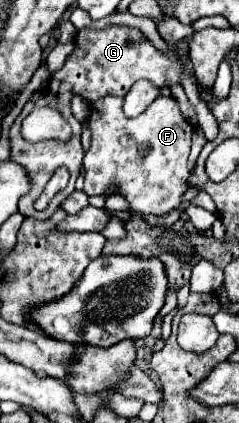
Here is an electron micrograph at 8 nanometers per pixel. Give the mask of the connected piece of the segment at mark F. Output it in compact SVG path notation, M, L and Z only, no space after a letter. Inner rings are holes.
M102 97L94 103L90 103L88 109L88 127L92 131L92 147L84 157L86 177L84 177L84 193L86 195L108 195L118 193L128 201L130 211L142 213L142 215L166 215L172 209L182 205L182 195L188 189L188 169L186 159L190 155L190 137L192 137L192 125L182 117L178 109L178 101L172 97L158 97L144 113L130 119L122 111L122 97ZM168 163L168 175L170 165L172 175L184 175L176 181L182 183L164 183L164 167Z

